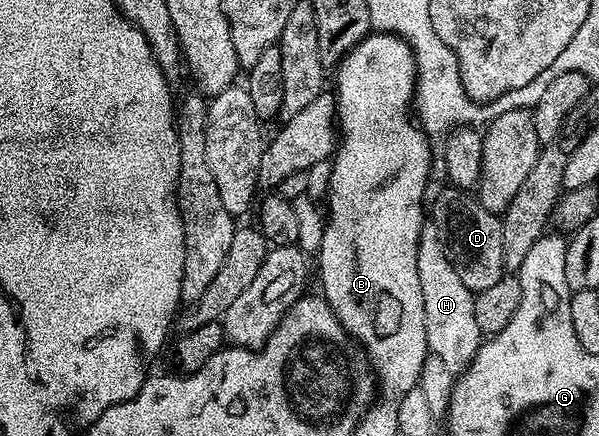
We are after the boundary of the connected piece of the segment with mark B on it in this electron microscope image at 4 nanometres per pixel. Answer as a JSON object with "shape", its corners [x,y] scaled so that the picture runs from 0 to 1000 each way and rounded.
{"shape":[[[619,76],[593,103],[574,128],[561,156],[564,170],[564,209],[561,206],[561,273],[568,284],[568,335],[554,358],[551,383],[551,431],[544,438],[544,456],[551,463],[551,484],[543,486],[544,523],[541,553],[528,580],[531,594],[531,631],[538,638],[534,674],[546,700],[561,718],[568,745],[591,775],[611,810],[618,839],[624,846],[629,885],[644,906],[668,911],[681,901],[681,892],[698,885],[698,867],[708,846],[708,828],[718,803],[708,755],[708,672],[701,672],[701,617],[694,612],[698,544],[705,534],[715,493],[705,486],[705,463],[711,456],[711,417],[718,411],[718,328],[711,300],[688,271],[688,239],[693,216],[693,151],[689,115],[668,80],[656,76]]]}

